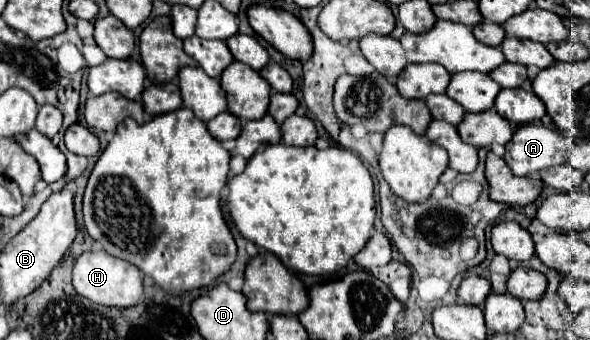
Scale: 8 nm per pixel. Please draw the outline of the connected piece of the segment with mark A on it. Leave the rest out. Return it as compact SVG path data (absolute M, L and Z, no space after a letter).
M523 125L507 145L505 161L513 175L525 177L565 161L567 143L561 133L543 125Z

